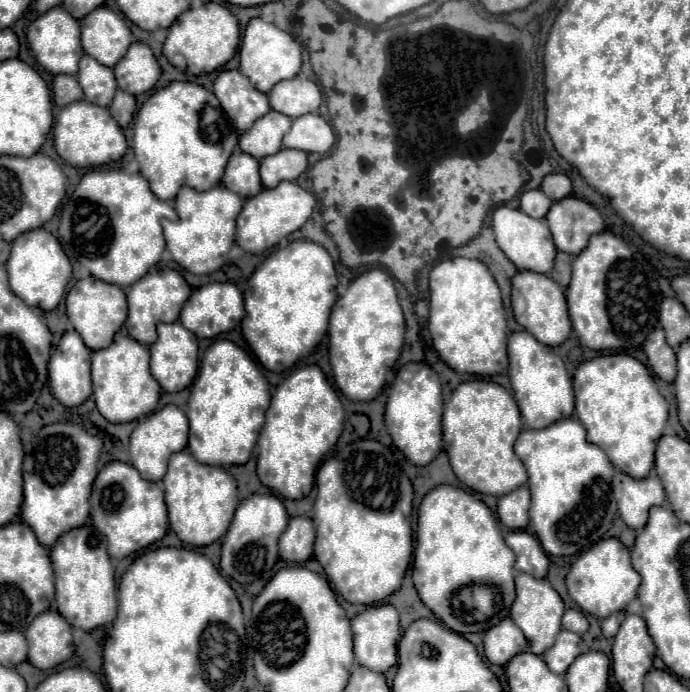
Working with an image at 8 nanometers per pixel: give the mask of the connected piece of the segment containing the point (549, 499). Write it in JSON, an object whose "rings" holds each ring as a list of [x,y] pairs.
{"rings":[[[568,417],[546,429],[524,429],[516,439],[514,451],[528,471],[532,493],[530,521],[544,551],[562,557],[598,543],[616,517],[616,501],[610,489],[614,469],[604,451],[588,443],[582,423]]]}

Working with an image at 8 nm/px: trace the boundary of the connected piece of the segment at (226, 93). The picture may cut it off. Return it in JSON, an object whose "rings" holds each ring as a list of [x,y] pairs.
{"rings":[[[222,71],[214,81],[214,95],[242,133],[270,111],[268,95],[256,91],[240,71]]]}

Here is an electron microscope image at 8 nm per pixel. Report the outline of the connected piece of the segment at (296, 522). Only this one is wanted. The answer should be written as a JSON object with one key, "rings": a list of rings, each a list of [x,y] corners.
{"rings":[[[292,517],[280,537],[280,557],[288,563],[304,563],[312,557],[314,523],[308,517]]]}

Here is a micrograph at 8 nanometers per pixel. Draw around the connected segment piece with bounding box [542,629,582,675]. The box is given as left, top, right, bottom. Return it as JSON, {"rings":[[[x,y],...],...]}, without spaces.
{"rings":[[[560,631],[556,637],[556,643],[542,655],[542,659],[546,661],[546,665],[554,671],[554,673],[566,673],[568,667],[572,665],[572,661],[582,653],[580,649],[580,635],[572,633],[572,631]]]}

